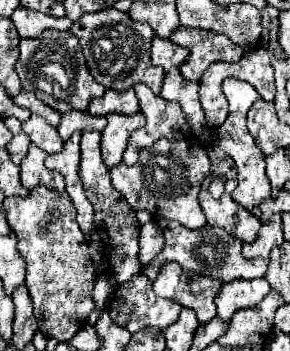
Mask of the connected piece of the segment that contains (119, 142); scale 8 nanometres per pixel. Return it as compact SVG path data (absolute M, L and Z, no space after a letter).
M110 113L110 115L106 115L106 119L108 119L108 125L102 131L102 159L104 159L106 167L114 167L122 161L130 135L136 129L140 129L146 119L142 113L136 113L130 117Z

